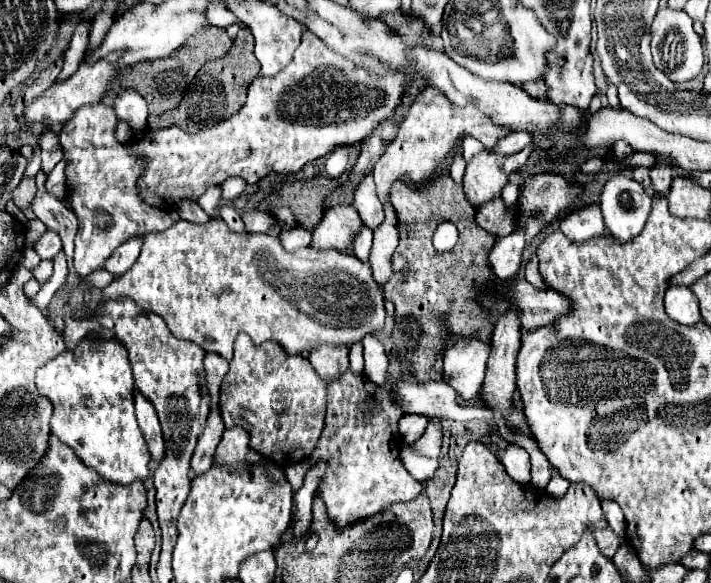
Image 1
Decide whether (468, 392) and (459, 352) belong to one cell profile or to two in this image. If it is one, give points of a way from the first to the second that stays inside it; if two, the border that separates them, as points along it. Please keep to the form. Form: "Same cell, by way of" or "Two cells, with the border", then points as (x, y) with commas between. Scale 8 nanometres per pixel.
Same cell, by way of (467, 372)

